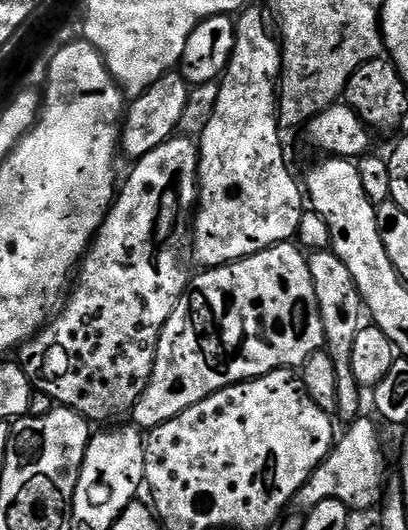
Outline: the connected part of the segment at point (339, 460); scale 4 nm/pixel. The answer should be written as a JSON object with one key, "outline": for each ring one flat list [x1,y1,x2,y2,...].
{"outline":[[358,419,348,426,345,434,340,434,339,440,329,450,329,456,312,473,309,481,296,495,295,505,301,511,314,509,320,501,326,501,332,497,342,501,350,511,357,509,369,509,378,504,383,496,383,490,387,484,385,477,385,457,381,454,381,437,377,434,376,420,365,421]]}

